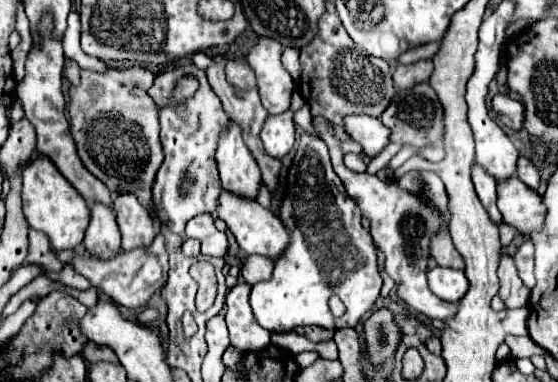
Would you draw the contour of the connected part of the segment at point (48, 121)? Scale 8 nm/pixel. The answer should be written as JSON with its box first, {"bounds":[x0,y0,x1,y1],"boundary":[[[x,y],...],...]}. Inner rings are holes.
{"bounds":[17,18,111,206],"boundary":[[[45,18],[41,22],[43,42],[35,46],[25,64],[25,78],[17,86],[17,98],[23,104],[25,118],[35,126],[37,130],[37,152],[51,158],[51,162],[57,166],[57,170],[73,184],[73,188],[89,202],[89,204],[103,204],[111,206],[111,192],[103,182],[99,182],[79,160],[75,142],[69,132],[69,120],[65,116],[65,98],[61,92],[61,72],[63,72],[63,46],[59,40],[51,38],[51,20]]]}

